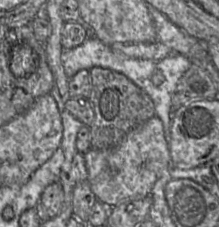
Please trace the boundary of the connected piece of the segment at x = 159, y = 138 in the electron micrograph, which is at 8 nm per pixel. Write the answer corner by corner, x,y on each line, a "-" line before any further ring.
154,116
131,130
116,146
109,149
90,149
82,153
92,192
97,201
107,207
150,195
154,183
172,165
169,145
162,121

